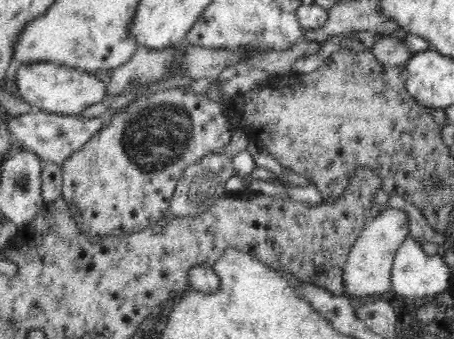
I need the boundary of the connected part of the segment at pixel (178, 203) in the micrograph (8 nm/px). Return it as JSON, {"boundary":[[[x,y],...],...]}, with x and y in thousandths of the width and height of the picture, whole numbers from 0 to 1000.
{"boundary":[[[463,454],[454,457],[445,472],[436,472],[432,484],[410,496],[383,558],[381,581],[372,602],[374,614],[368,617],[366,631],[423,640],[454,622],[474,590],[498,572],[496,543],[515,516],[509,478],[511,469],[498,463],[496,454]]]}

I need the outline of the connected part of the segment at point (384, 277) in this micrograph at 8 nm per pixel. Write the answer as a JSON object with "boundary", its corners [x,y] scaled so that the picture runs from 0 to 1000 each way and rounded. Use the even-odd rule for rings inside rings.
{"boundary":[[[857,614],[839,634],[824,640],[804,661],[800,681],[786,696],[769,737],[758,788],[758,861],[771,879],[802,879],[824,873],[837,879],[837,867],[850,867],[863,853],[863,785],[877,732],[899,702],[899,640],[883,622]]]}

